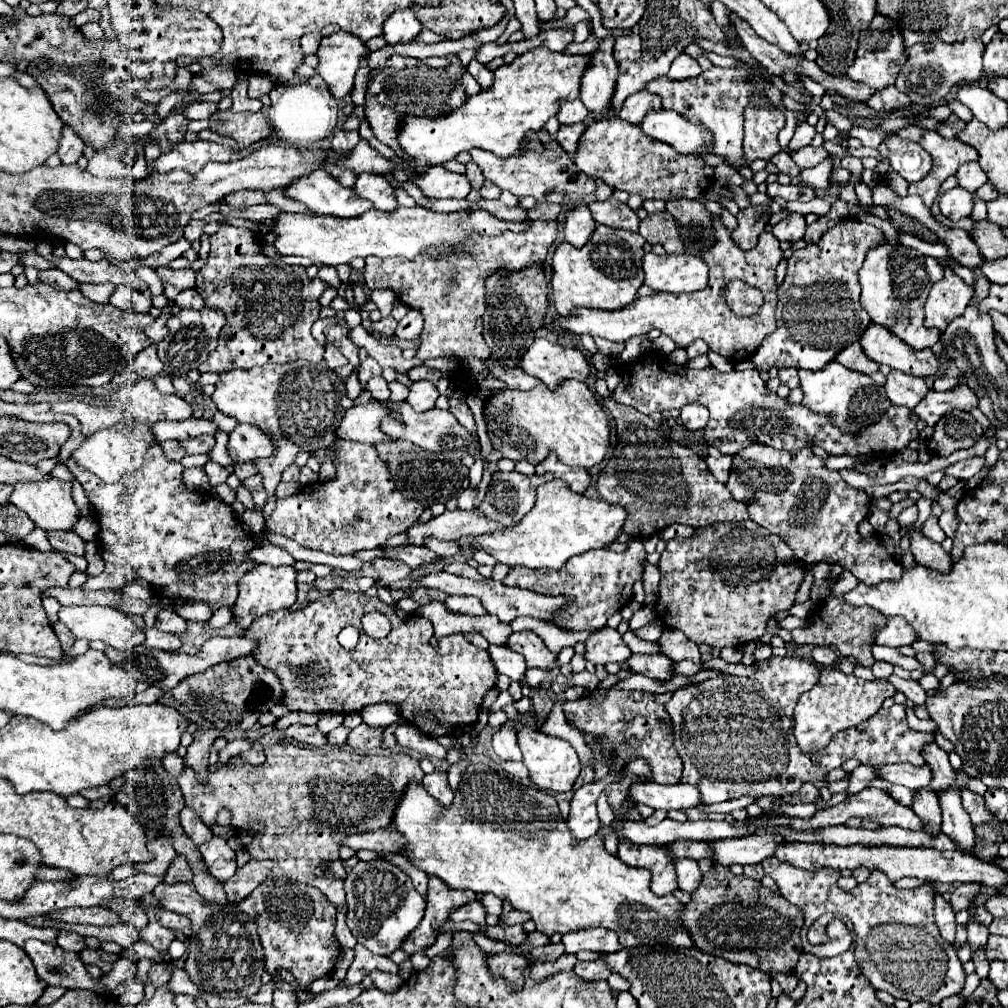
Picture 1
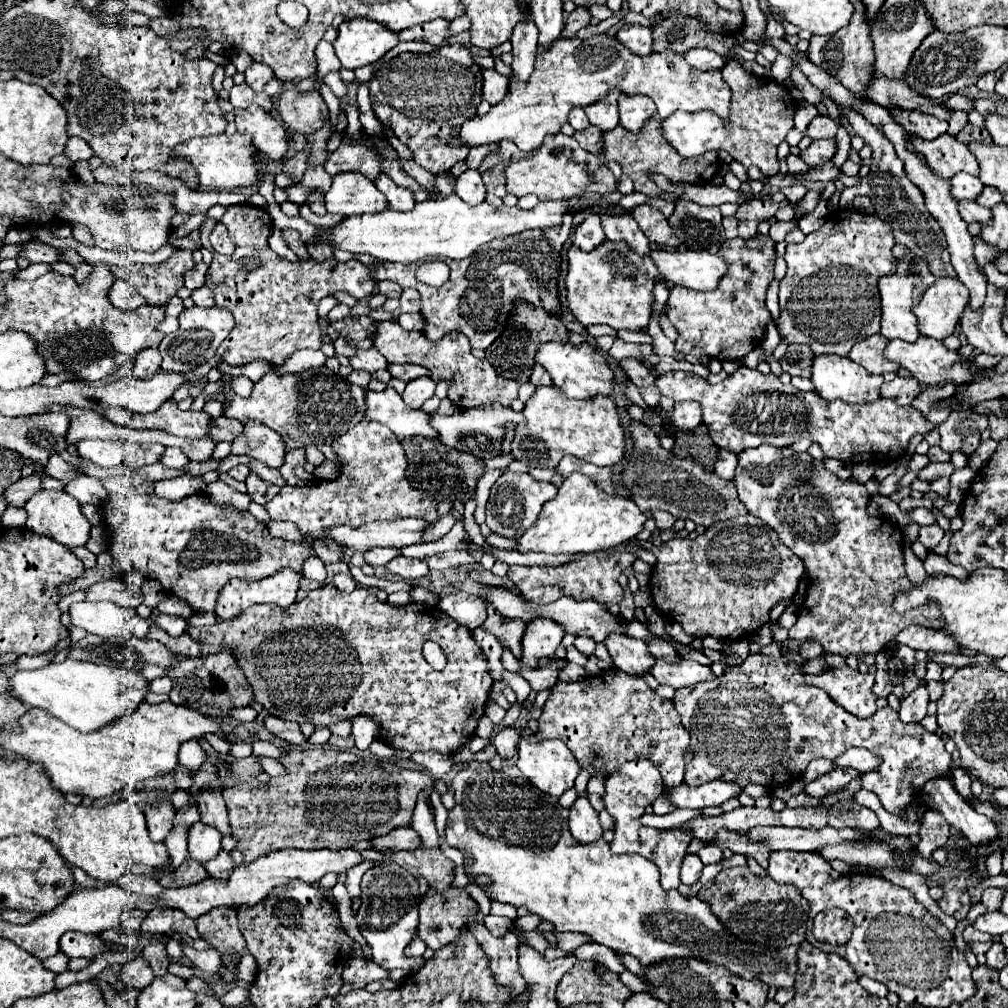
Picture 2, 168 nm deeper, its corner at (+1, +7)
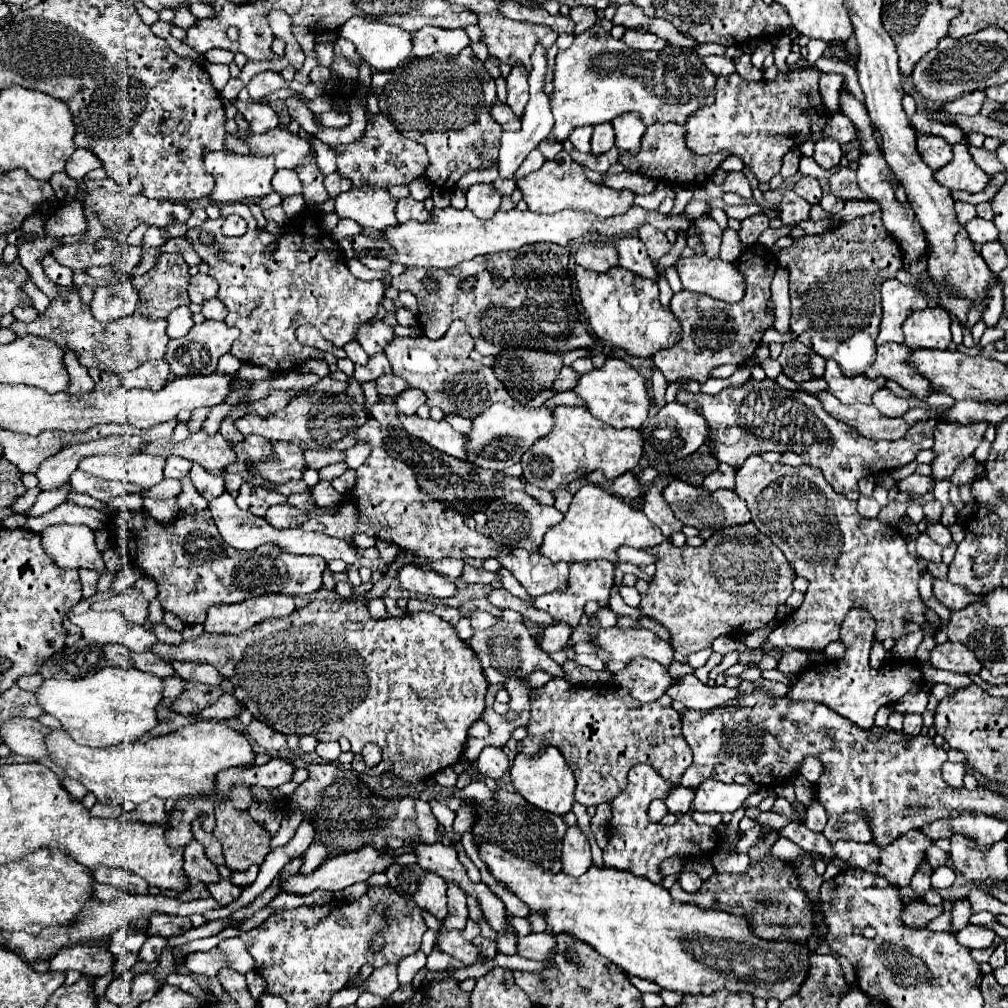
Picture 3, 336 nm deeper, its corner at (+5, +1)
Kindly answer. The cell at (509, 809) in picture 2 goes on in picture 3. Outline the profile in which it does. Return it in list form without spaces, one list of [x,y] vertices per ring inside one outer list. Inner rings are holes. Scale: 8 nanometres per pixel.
[[[472,781],[464,789],[456,789],[454,797],[458,801],[476,799],[482,807],[472,833],[482,837],[480,857],[488,865],[496,881],[504,883],[512,893],[516,893],[532,911],[542,911],[546,923],[554,933],[570,933],[588,945],[592,945],[600,955],[616,963],[622,971],[636,975],[640,979],[650,979],[668,991],[680,991],[684,995],[710,995],[720,989],[746,991],[752,997],[778,999],[784,1001],[798,993],[798,987],[806,981],[810,971],[810,947],[796,941],[766,941],[750,931],[750,921],[746,917],[736,917],[718,909],[704,909],[696,903],[674,901],[662,885],[654,885],[650,879],[634,877],[628,871],[618,871],[614,867],[590,867],[588,873],[578,877],[568,877],[564,873],[554,875],[550,871],[552,861],[560,855],[562,839],[566,833],[566,823],[562,817],[540,811],[538,807],[526,803],[518,793],[496,791],[492,793],[484,781]]]

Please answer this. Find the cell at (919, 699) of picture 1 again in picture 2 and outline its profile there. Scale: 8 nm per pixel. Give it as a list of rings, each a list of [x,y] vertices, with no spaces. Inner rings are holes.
[[[918,685],[902,703],[900,703],[900,719],[904,723],[920,723],[926,715],[926,707],[928,707],[928,691],[926,685]]]

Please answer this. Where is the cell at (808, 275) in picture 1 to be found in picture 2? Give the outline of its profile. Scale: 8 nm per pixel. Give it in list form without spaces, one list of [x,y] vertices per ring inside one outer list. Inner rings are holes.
[[[842,209],[840,217],[828,217],[826,223],[806,235],[802,243],[792,243],[786,247],[786,263],[788,271],[780,281],[780,317],[776,321],[776,329],[782,339],[788,343],[804,343],[810,345],[814,355],[842,355],[846,357],[850,347],[880,331],[880,295],[878,295],[878,279],[882,275],[894,273],[896,265],[892,263],[894,235],[890,233],[890,225],[880,221],[878,215],[866,215],[852,209]]]

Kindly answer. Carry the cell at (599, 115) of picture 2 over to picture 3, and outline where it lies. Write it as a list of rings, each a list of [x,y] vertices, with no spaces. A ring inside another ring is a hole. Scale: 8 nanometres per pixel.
[[[602,123],[594,127],[592,135],[592,149],[590,155],[602,155],[614,147],[614,129],[610,123]]]

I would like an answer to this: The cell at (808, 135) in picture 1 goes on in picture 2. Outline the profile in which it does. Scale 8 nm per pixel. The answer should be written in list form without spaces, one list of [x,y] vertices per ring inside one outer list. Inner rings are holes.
[[[818,115],[810,121],[810,125],[806,129],[806,135],[810,139],[832,139],[836,135],[836,129],[838,129],[836,121],[832,121],[830,117]]]

